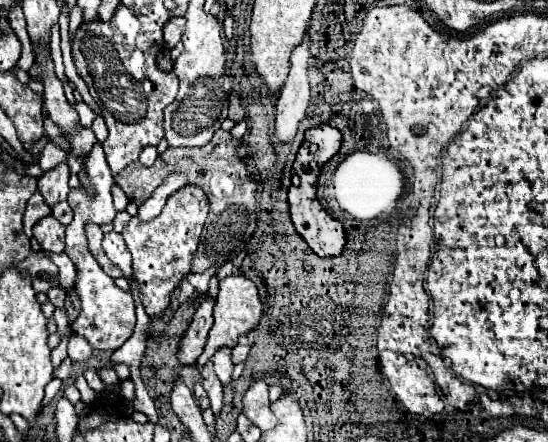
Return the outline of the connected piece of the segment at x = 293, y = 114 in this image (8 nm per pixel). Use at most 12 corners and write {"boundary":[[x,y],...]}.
{"boundary":[[310,41],[292,51],[276,101],[276,139],[290,141],[306,115]]}

